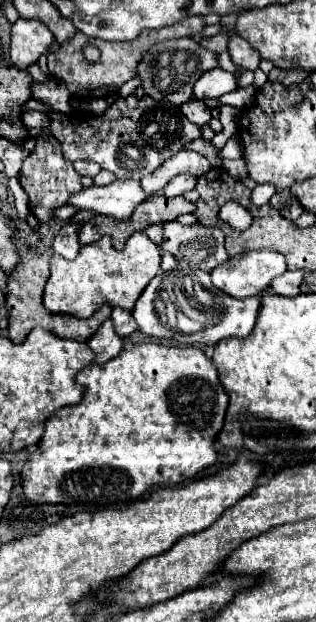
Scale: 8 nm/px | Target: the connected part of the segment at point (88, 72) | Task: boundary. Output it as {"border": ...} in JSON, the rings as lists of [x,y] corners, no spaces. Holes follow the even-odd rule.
{"border":[[[184,18],[172,26],[166,26],[166,28],[160,28],[160,30],[144,30],[134,42],[106,42],[106,40],[94,40],[94,38],[86,38],[80,30],[76,32],[74,38],[62,42],[60,50],[54,52],[54,54],[48,54],[48,70],[54,78],[62,80],[68,84],[68,90],[72,96],[78,96],[78,98],[94,98],[94,96],[104,96],[104,94],[110,94],[114,90],[118,90],[124,82],[132,80],[134,78],[134,70],[136,70],[136,64],[138,64],[138,58],[156,42],[162,42],[164,38],[182,38],[182,36],[192,36],[194,30],[192,30],[192,22],[196,18]],[[86,42],[92,42],[94,46],[100,48],[102,52],[102,58],[98,62],[88,62],[84,56],[82,56],[82,46]]]}

